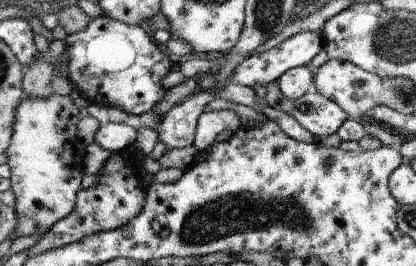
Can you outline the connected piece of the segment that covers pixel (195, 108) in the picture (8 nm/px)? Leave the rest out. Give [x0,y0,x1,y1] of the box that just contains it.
[159,89,215,149]

